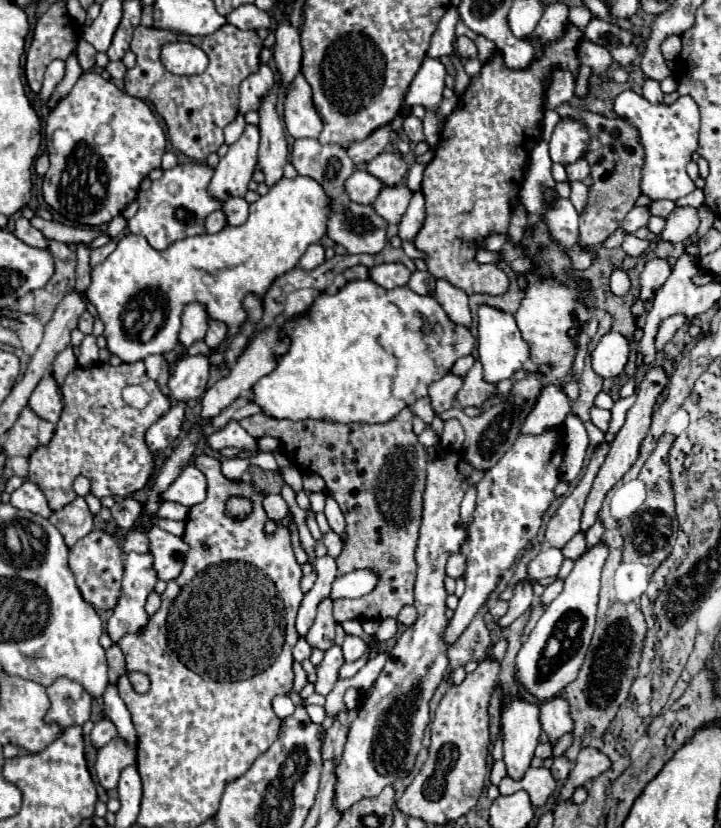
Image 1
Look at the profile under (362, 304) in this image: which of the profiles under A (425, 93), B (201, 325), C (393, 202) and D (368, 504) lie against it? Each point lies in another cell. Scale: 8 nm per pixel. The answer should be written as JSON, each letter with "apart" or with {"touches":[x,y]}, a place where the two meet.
{"A":"apart","B":"apart","C":"apart","D":{"touches":[332,421]}}

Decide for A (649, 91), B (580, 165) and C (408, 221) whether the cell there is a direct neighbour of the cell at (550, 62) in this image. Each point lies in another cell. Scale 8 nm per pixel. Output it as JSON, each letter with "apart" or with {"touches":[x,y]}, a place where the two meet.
{"A":"apart","B":"apart","C":{"touches":[425,214]}}

